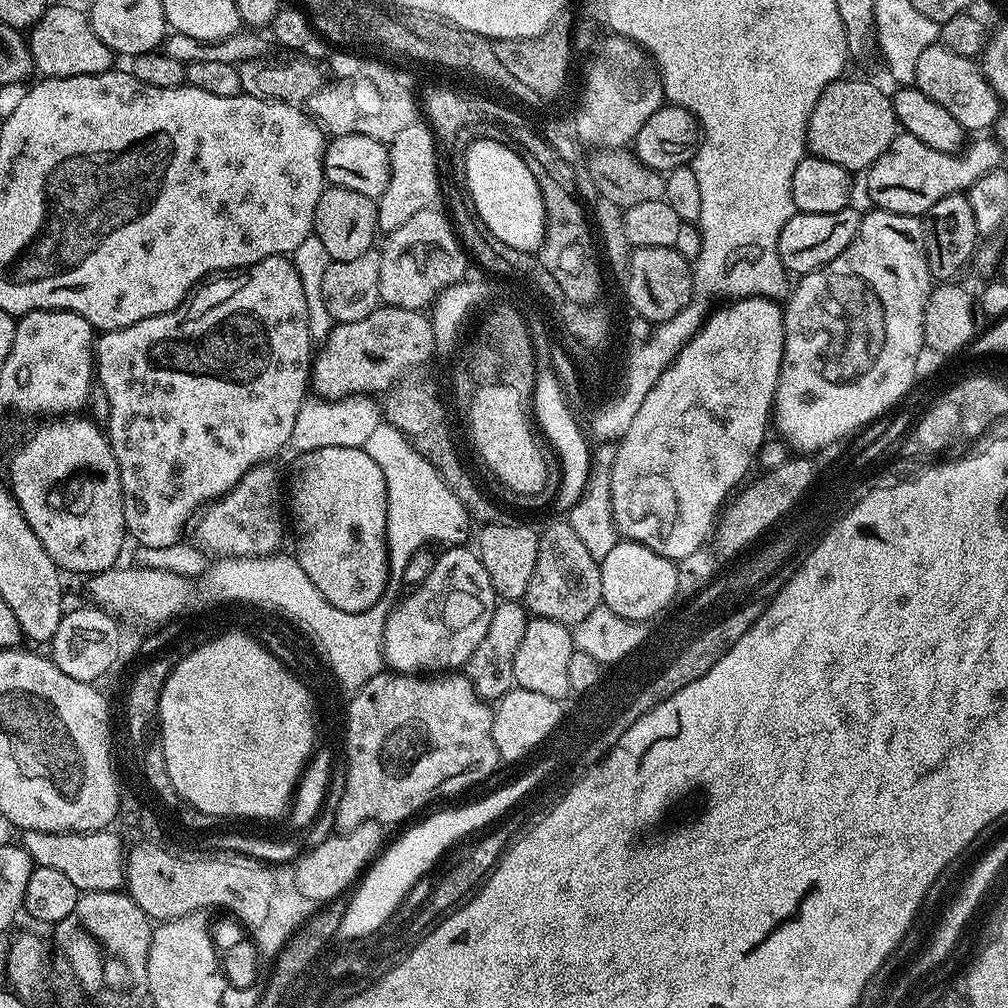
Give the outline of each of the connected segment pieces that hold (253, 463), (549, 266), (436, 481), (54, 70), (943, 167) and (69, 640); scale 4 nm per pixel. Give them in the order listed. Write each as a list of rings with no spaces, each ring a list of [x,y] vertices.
[[[271,256],[235,274],[213,275],[205,279],[173,312],[151,316],[129,328],[105,332],[95,341],[94,372],[98,377],[99,388],[110,402],[106,435],[120,471],[124,527],[127,535],[137,540],[135,543],[139,547],[161,548],[177,543],[183,537],[180,535],[184,532],[184,523],[188,519],[191,521],[198,510],[220,496],[225,496],[250,469],[269,463],[273,459],[271,456],[289,447],[294,418],[298,418],[298,410],[310,392],[313,359],[314,341],[308,325],[306,290],[302,290],[302,278],[298,278],[298,270],[288,256]]]
[[[529,162],[528,165],[530,174],[534,174],[540,187],[548,223],[544,228],[544,240],[538,249],[540,265],[553,276],[554,282],[561,287],[566,298],[583,306],[591,305],[591,300],[596,300],[600,296],[600,264],[596,261],[597,245],[595,244],[596,248],[592,245],[594,232],[590,227],[589,217],[584,217],[584,212],[580,209],[580,200],[565,195],[561,188],[548,178],[547,172],[544,172],[540,164]]]
[[[382,422],[366,438],[363,450],[377,463],[386,480],[388,566],[393,577],[401,577],[411,556],[422,547],[434,541],[460,546],[471,537],[472,519],[462,502],[455,498],[435,466],[422,458],[400,431]]]
[[[53,3],[49,6],[40,21],[32,25],[26,39],[35,71],[44,78],[93,76],[113,67],[114,53],[106,46],[106,42],[102,42],[102,38],[98,38],[98,34],[94,34],[89,13],[79,12],[68,4]]]
[[[901,131],[894,138],[894,142],[890,142],[887,150],[866,169],[868,196],[876,203],[873,205],[882,212],[906,214],[920,218],[923,217],[926,210],[930,210],[930,206],[934,206],[934,202],[938,202],[941,198],[946,198],[955,192],[967,193],[968,188],[974,186],[974,182],[982,179],[984,175],[990,174],[991,171],[999,169],[1002,164],[1000,162],[1002,149],[995,139],[980,139],[984,138],[976,138],[973,144],[972,141],[965,143],[959,152],[943,152],[926,146],[926,142],[918,142],[918,138],[914,138],[909,132]]]
[[[95,606],[69,609],[61,616],[54,638],[49,641],[50,660],[64,674],[80,682],[95,683],[116,662],[120,654],[117,642],[120,636],[119,621],[111,613],[104,612]]]

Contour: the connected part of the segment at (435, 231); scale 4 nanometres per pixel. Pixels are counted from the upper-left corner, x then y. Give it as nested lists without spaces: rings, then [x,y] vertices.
[[[435,207],[422,210],[418,214],[414,214],[414,218],[402,222],[402,226],[398,226],[398,230],[389,232],[383,237],[384,245],[382,245],[382,240],[378,248],[380,253],[378,290],[380,291],[380,299],[385,305],[394,308],[424,310],[433,303],[433,300],[440,292],[465,279],[467,272],[464,271],[467,270],[468,266],[470,267],[470,260],[461,247],[449,217],[443,211],[440,211],[441,213],[436,211]]]

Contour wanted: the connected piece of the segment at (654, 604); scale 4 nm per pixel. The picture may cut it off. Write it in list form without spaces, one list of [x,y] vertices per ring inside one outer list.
[[[621,539],[606,554],[606,558],[600,561],[600,573],[602,574],[602,604],[609,612],[621,617],[623,620],[651,621],[672,599],[678,596],[678,574],[673,561],[665,558],[662,554],[654,554],[646,546],[642,546],[633,540]]]

